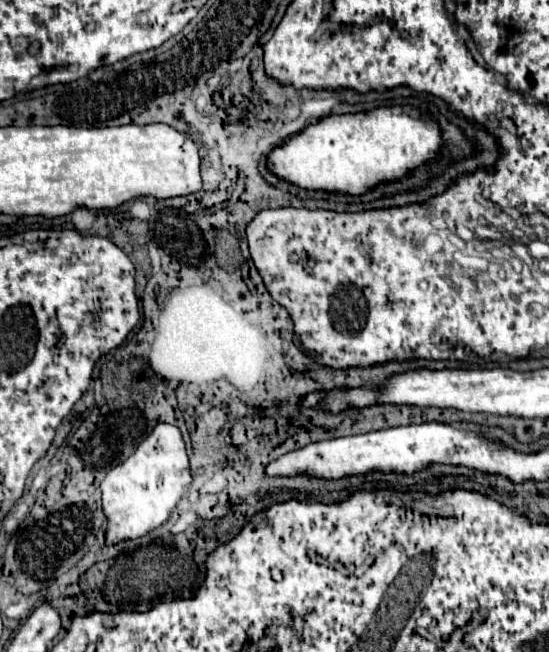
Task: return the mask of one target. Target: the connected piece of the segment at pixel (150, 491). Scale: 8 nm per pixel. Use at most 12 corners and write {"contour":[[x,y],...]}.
{"contour":[[158,423],[102,481],[106,543],[162,525],[192,481]]}

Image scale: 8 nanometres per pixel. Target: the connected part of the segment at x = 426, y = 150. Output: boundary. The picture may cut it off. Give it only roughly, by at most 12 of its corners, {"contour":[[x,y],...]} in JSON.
{"contour":[[412,107],[334,115],[268,157],[304,189],[360,195],[434,157]]}

